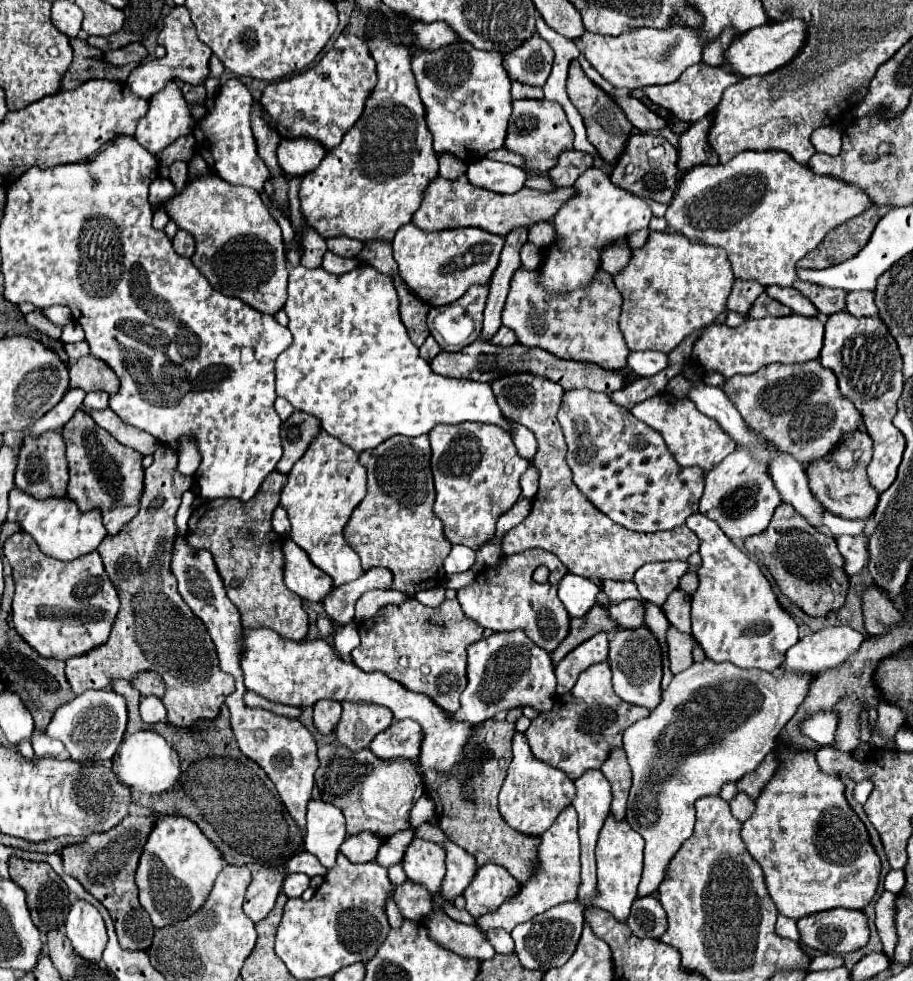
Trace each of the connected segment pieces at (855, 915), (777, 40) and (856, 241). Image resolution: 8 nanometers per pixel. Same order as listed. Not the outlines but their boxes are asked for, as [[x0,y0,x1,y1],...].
[[798,909,870,953],[726,19,808,77],[798,205,890,269]]

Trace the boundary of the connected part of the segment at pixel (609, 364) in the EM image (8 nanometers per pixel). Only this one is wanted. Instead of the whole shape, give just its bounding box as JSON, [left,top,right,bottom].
[502,267,630,371]

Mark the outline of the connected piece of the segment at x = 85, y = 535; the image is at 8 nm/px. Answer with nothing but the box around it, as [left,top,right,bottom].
[7,489,106,561]

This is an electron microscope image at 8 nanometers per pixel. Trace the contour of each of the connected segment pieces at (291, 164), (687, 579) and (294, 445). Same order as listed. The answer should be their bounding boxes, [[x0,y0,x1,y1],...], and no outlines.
[[277,139,326,175],[678,571,698,595],[276,411,320,473]]

